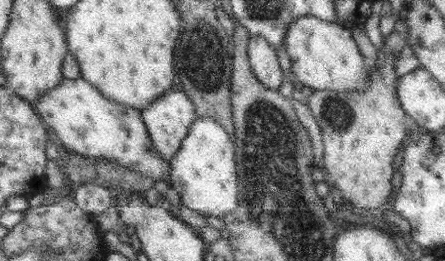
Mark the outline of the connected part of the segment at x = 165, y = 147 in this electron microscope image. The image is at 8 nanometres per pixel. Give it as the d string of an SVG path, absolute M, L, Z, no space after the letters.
M177 87L144 110L144 117L152 132L155 148L163 158L172 161L200 116L193 97L185 89Z

